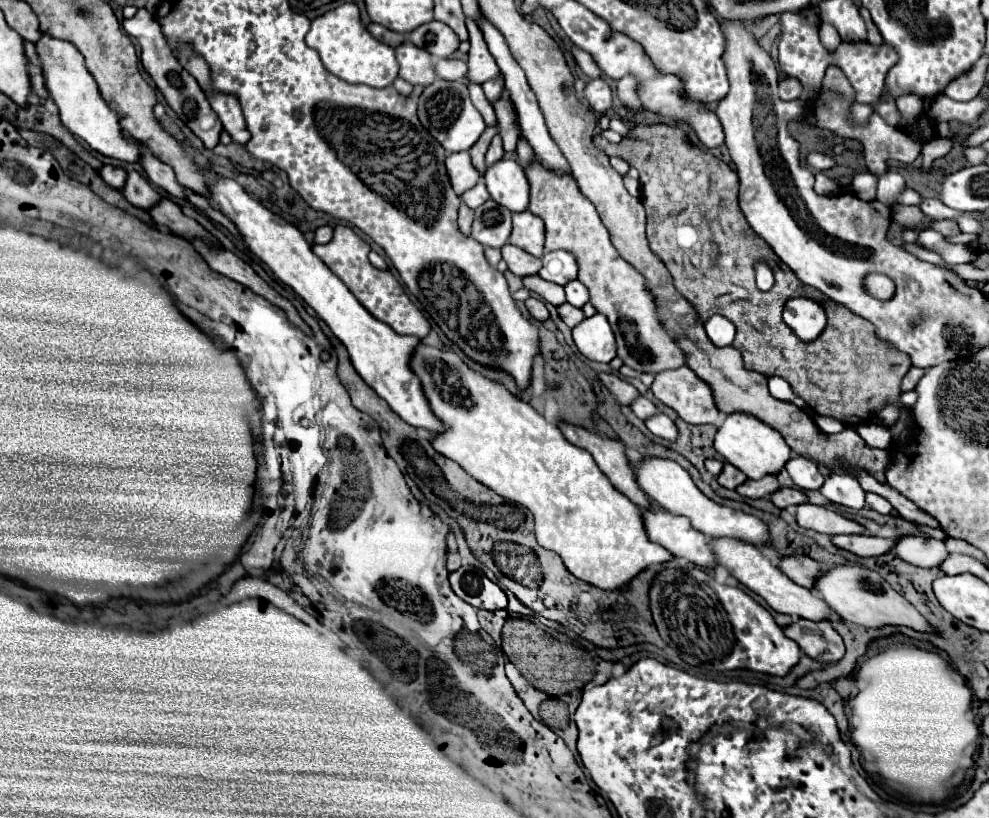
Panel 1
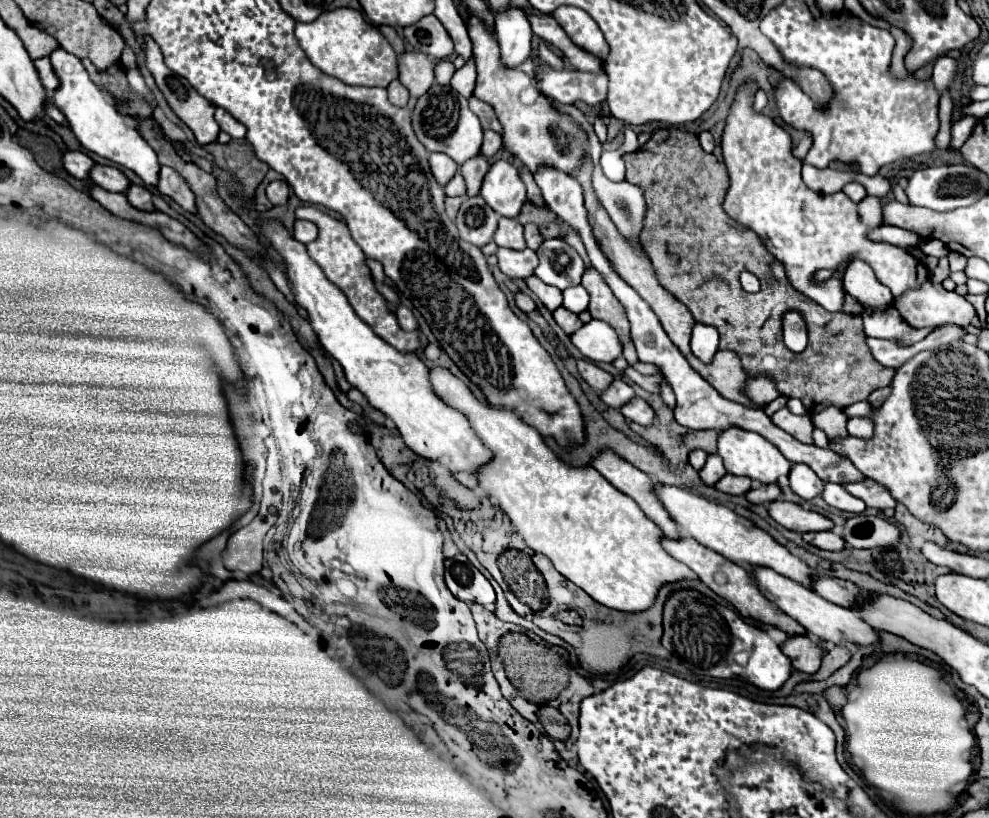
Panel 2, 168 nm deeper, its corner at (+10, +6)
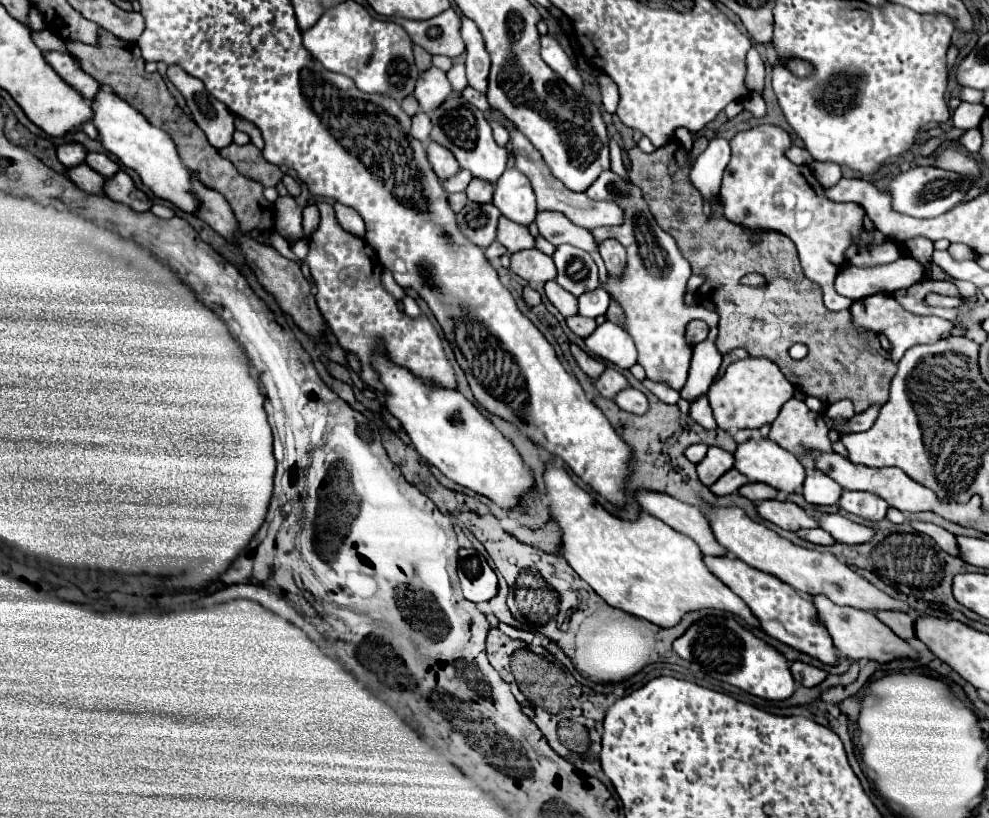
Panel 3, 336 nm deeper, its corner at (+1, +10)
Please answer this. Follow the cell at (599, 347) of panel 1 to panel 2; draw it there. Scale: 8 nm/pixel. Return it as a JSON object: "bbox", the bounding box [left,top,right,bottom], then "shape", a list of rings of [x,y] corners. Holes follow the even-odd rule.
{"bbox":[570,319,622,363],"shape":[[[592,319],[584,323],[578,331],[570,335],[570,339],[578,347],[578,351],[594,363],[610,363],[622,353],[622,345],[618,341],[616,331],[604,321]]]}

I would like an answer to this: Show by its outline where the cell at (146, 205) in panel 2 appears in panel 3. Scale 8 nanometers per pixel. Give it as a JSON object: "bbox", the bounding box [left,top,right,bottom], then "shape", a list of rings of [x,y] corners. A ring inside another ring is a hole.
{"bbox":[103,171,151,211],"shape":[[[117,171],[113,177],[107,177],[103,191],[113,201],[125,203],[135,211],[149,211],[151,209],[151,199],[143,191],[135,189],[133,179],[125,171]]]}

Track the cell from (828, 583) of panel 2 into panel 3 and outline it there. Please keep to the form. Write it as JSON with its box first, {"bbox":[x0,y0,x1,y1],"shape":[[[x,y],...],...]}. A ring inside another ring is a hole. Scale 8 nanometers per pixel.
{"bbox":[877,611,915,639],"shape":[[[877,611],[877,617],[893,629],[901,639],[913,639],[915,637],[915,619],[911,615],[905,615],[901,611]]]}

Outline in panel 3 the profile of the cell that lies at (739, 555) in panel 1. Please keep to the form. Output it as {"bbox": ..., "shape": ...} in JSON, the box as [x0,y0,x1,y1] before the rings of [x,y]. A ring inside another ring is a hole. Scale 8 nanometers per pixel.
{"bbox":[811,595,919,663],"shape":[[[819,595],[811,597],[811,601],[819,609],[823,623],[829,635],[833,637],[833,643],[839,649],[841,657],[847,657],[849,661],[867,659],[867,661],[877,661],[877,663],[891,663],[895,659],[917,659],[919,657],[919,653],[907,641],[899,639],[889,627],[885,629],[885,623],[881,623],[875,613],[853,609],[853,607],[839,607],[827,597],[819,597]]]}

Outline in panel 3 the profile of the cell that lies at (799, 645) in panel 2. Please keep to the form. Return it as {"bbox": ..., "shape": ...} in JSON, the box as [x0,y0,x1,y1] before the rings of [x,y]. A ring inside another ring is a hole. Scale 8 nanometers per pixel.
{"bbox":[791,661,827,687],"shape":[[[795,661],[791,665],[791,673],[793,673],[793,679],[803,687],[817,687],[827,677],[827,673],[823,669],[817,669],[817,667],[801,663],[801,661]]]}

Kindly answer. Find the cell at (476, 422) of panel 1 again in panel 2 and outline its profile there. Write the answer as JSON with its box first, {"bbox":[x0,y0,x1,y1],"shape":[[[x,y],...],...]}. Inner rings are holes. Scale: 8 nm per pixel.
{"bbox":[428,367,698,611],"shape":[[[430,367],[428,369],[430,383],[434,393],[452,409],[458,409],[476,431],[480,441],[492,451],[492,459],[488,465],[480,465],[474,473],[480,487],[498,501],[498,505],[508,513],[512,525],[522,535],[524,543],[546,555],[554,567],[580,589],[584,589],[594,601],[618,609],[618,611],[642,611],[648,609],[656,597],[656,591],[662,583],[672,583],[678,579],[698,579],[690,567],[670,557],[662,545],[662,531],[642,513],[634,499],[618,493],[594,467],[574,467],[562,461],[542,439],[542,435],[526,425],[514,409],[498,409],[484,401],[478,401],[476,395],[446,367]]]}

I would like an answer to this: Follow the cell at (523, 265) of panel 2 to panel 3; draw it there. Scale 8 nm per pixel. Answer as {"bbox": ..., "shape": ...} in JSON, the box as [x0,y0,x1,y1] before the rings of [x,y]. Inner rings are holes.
{"bbox":[511,249,557,283],"shape":[[[537,249],[513,253],[511,271],[529,283],[547,283],[555,279],[555,273],[557,273],[553,259]]]}

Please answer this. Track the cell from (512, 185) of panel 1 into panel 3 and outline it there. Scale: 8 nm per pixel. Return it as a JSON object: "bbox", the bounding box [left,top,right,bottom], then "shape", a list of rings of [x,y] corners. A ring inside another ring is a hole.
{"bbox":[493,167,537,227],"shape":[[[515,167],[507,169],[495,183],[493,205],[501,211],[501,215],[525,227],[529,227],[537,215],[535,193],[527,177],[523,177],[523,173]]]}

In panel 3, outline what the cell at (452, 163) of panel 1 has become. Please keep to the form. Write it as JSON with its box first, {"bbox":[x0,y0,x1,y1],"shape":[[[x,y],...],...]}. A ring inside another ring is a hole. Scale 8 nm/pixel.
{"bbox":[427,141,459,181],"shape":[[[431,141],[431,143],[427,145],[427,157],[429,157],[429,163],[431,163],[435,175],[437,175],[441,181],[453,177],[453,175],[459,171],[459,163],[455,161],[453,153],[451,153],[449,149],[441,147],[441,145],[435,143],[435,141]]]}

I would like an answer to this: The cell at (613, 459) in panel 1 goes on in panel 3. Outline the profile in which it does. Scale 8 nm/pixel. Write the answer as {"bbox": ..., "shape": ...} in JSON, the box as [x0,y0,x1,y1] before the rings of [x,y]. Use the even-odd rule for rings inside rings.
{"bbox":[637,493,727,555],"shape":[[[637,493],[637,501],[653,517],[661,519],[675,531],[691,537],[705,555],[727,555],[727,549],[717,543],[707,515],[693,505],[681,503],[665,493]]]}

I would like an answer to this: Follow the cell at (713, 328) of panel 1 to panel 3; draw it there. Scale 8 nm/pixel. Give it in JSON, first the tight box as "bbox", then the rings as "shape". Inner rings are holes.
{"bbox":[679,328,721,401],"shape":[[[718,328],[709,330],[707,339],[699,345],[695,345],[693,359],[691,359],[691,369],[689,369],[689,379],[685,387],[679,391],[685,401],[695,401],[699,395],[705,395],[709,385],[713,383],[717,369],[721,365],[721,355],[715,347],[715,337],[718,335]]]}

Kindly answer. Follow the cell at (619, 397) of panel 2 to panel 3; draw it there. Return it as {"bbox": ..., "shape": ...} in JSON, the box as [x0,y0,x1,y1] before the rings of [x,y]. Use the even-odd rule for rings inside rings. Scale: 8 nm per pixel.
{"bbox":[595,367,629,399],"shape":[[[607,367],[607,369],[601,373],[601,377],[595,379],[595,387],[597,387],[597,391],[599,391],[603,397],[613,399],[615,393],[627,389],[629,383],[627,383],[627,379],[625,379],[619,371]]]}

